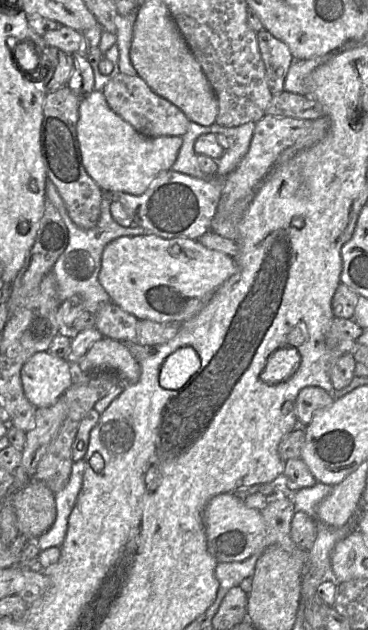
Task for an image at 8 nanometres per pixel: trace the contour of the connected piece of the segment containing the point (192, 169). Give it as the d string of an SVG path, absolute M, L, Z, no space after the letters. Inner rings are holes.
M189 121L189 126L186 133L182 136L183 141L179 153L171 170L184 173L196 178L207 177L197 163L196 152L194 151L194 143L196 139L204 133L218 134L222 133L222 126L216 123L204 126L195 122Z

